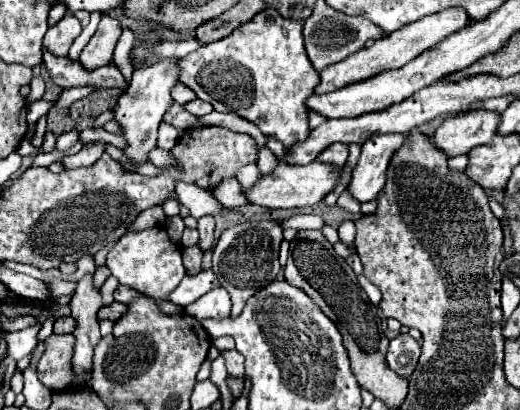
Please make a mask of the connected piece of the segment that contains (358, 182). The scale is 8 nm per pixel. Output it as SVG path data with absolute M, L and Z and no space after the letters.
M383 134L371 136L371 140L361 146L361 156L357 160L357 166L353 168L351 182L347 188L357 202L369 202L377 198L377 194L385 186L387 164L393 152L401 148L403 142L403 134Z

